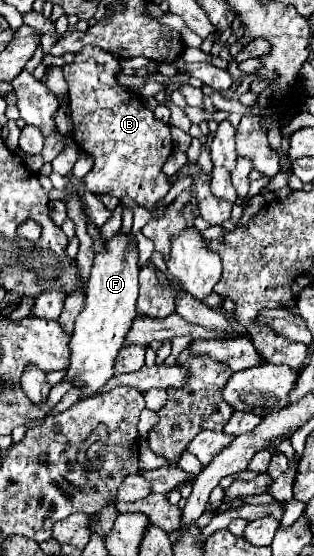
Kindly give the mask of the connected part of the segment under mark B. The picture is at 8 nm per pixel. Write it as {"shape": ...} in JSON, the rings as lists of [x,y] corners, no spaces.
{"shape":[[[82,48],[80,54],[76,54],[74,62],[64,64],[62,70],[64,70],[64,80],[68,82],[70,116],[74,122],[72,140],[80,144],[80,148],[92,154],[94,158],[94,166],[90,174],[84,178],[88,190],[96,196],[102,194],[110,194],[116,198],[128,196],[142,208],[154,208],[156,202],[160,202],[170,190],[170,182],[162,174],[162,164],[168,160],[168,156],[174,150],[174,142],[170,138],[170,126],[156,120],[154,112],[148,110],[134,92],[124,90],[118,84],[116,76],[120,72],[120,62],[116,56],[104,52],[102,48]]]}

